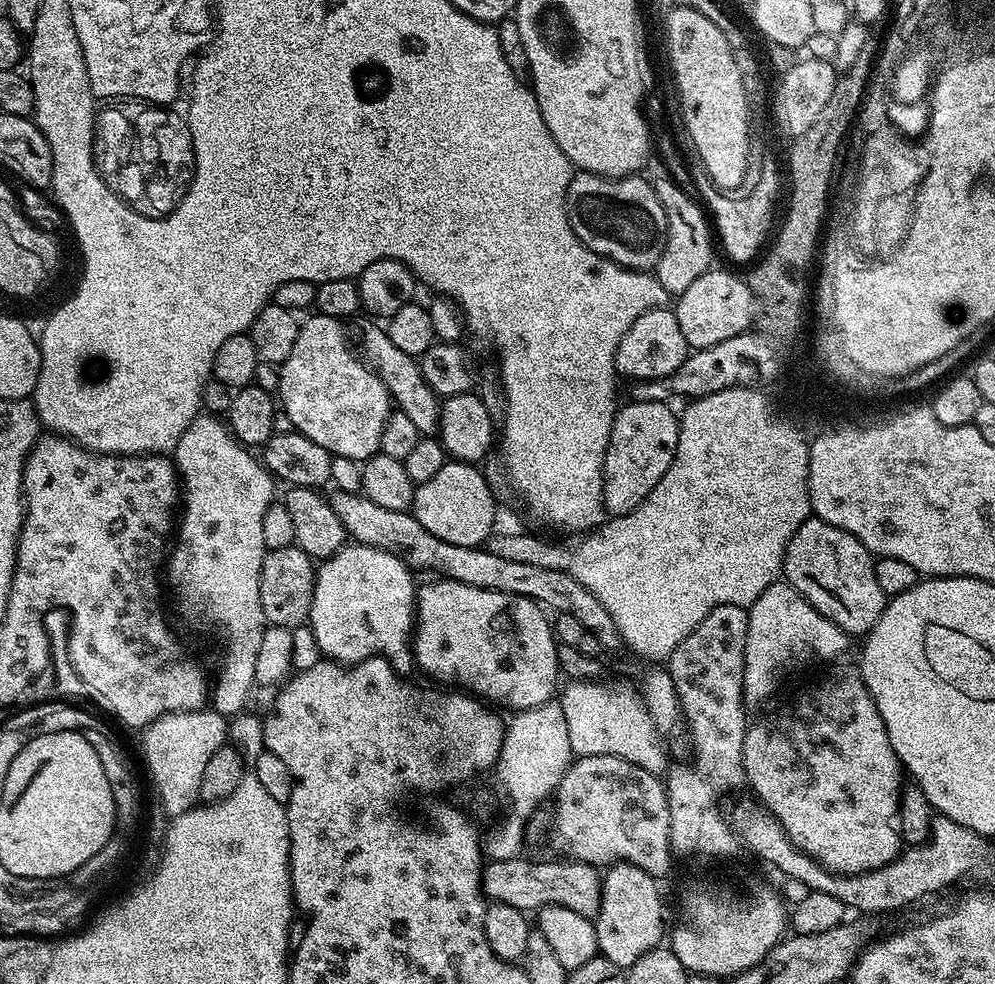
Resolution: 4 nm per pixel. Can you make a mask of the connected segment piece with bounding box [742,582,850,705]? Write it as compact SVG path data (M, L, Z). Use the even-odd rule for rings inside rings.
M777 582L770 585L747 609L748 625L746 626L746 642L744 643L744 682L742 685L742 700L745 705L760 704L780 684L787 668L795 664L812 664L815 660L836 660L848 648L850 637L843 632L830 618L818 614L798 590L794 590L787 582Z

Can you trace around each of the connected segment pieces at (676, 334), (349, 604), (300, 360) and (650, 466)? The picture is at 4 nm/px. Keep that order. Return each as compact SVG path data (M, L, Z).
M668 306L651 308L638 317L634 326L626 330L622 342L616 344L616 371L621 377L629 376L632 382L657 381L674 374L689 354L690 349L686 338L682 338L682 326L678 326L675 311Z
M355 542L345 543L339 552L319 565L314 586L314 598L307 623L312 624L312 636L323 655L345 666L360 666L367 656L385 652L392 656L399 648L409 647L416 623L416 593L418 584L412 581L413 573L407 564L393 552L371 548Z
M312 314L308 321L305 319L301 323L298 342L294 342L290 358L279 365L278 400L284 412L290 416L295 431L310 438L310 442L318 442L318 446L332 453L333 457L345 456L363 462L380 452L384 423L392 415L394 405L388 395L388 387L353 349L353 353L348 349L344 341L344 327L341 321L319 314Z
M663 399L656 401L632 400L628 405L617 411L612 419L612 429L608 439L608 449L602 457L602 475L604 477L604 511L609 517L621 516L630 510L634 510L658 486L658 482L666 474L670 462L676 453L678 446L678 434L680 422L677 413L671 412L664 405Z

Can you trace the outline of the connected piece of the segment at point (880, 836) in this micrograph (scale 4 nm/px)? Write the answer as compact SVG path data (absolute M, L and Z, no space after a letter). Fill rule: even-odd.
M855 671L848 672L845 676L832 676L821 684L813 686L809 692L804 692L793 704L785 706L781 712L772 712L761 720L756 720L747 725L744 733L744 745L742 746L742 758L744 759L744 778L747 787L753 788L755 799L763 804L772 817L782 826L782 830L788 835L790 842L800 848L810 858L814 858L822 867L837 872L839 876L857 876L863 872L872 872L890 863L895 856L902 851L900 830L896 827L896 815L900 809L900 794L902 783L902 765L890 746L890 738L886 738L886 730L882 718L878 714L878 708L870 698L866 686L860 681Z

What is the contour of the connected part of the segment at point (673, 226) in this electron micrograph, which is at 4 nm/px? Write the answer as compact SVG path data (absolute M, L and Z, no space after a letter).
M663 178L660 181L657 179L654 187L664 207L668 223L668 233L664 235L664 249L660 255L660 261L656 263L654 275L656 281L669 294L679 294L686 290L686 286L694 283L694 278L698 278L713 267L714 236L710 231L710 220L705 209L689 193L684 192L675 181L669 178Z

